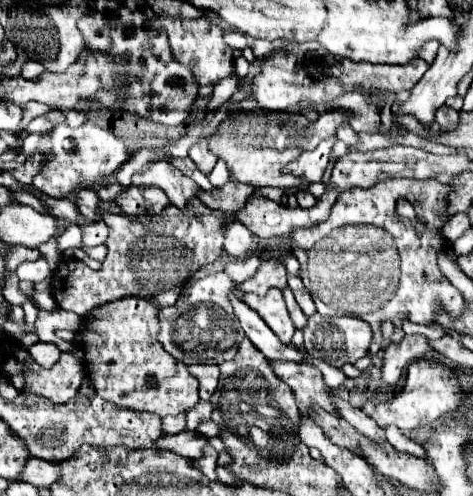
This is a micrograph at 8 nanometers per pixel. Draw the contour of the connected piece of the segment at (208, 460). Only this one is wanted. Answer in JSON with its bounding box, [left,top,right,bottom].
[192,445,216,479]

